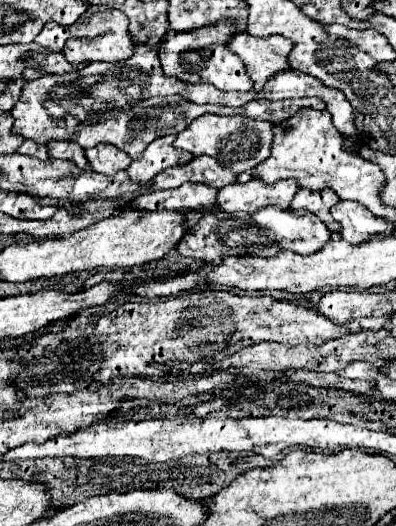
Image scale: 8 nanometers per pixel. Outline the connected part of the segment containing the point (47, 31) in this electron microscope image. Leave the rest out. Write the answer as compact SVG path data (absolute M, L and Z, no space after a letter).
M50 21L48 25L44 25L40 35L36 37L36 43L44 45L46 49L52 49L52 51L62 51L62 47L64 47L68 37L70 37L70 29L68 27L56 25L54 21Z

